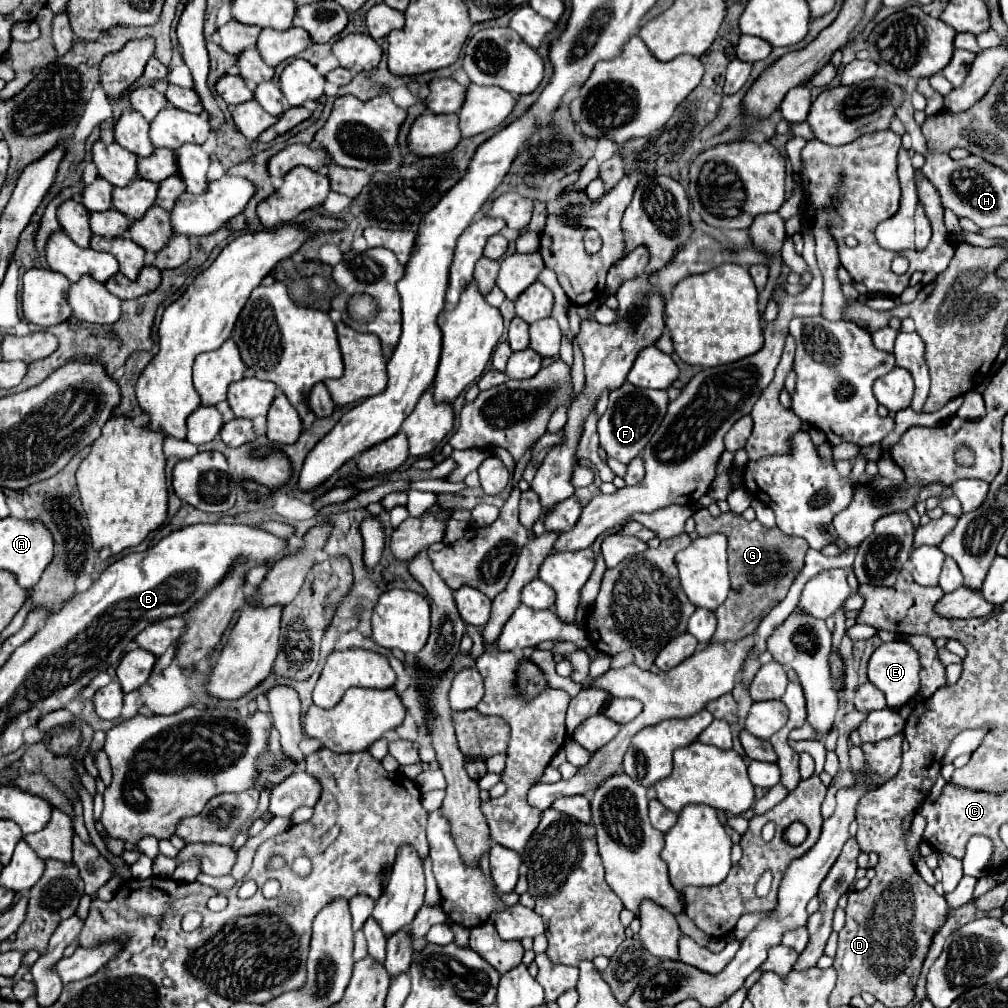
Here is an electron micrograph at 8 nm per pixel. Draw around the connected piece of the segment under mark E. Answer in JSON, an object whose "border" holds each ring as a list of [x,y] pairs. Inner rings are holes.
{"border":[[[906,641],[882,643],[868,663],[868,679],[886,695],[890,709],[906,705],[918,693],[918,671],[918,653]]]}

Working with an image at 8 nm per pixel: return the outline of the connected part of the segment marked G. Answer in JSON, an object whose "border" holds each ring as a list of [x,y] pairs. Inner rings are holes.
{"border":[[[698,509],[694,513],[698,535],[724,533],[728,537],[728,565],[730,565],[730,595],[716,609],[718,627],[712,637],[712,643],[720,641],[736,641],[742,639],[742,629],[752,623],[762,611],[764,615],[776,607],[788,593],[796,575],[804,567],[804,555],[808,551],[808,543],[794,535],[784,535],[778,527],[764,527],[760,521],[746,521],[742,515],[734,511],[722,513],[720,517],[712,517],[708,509]]]}

